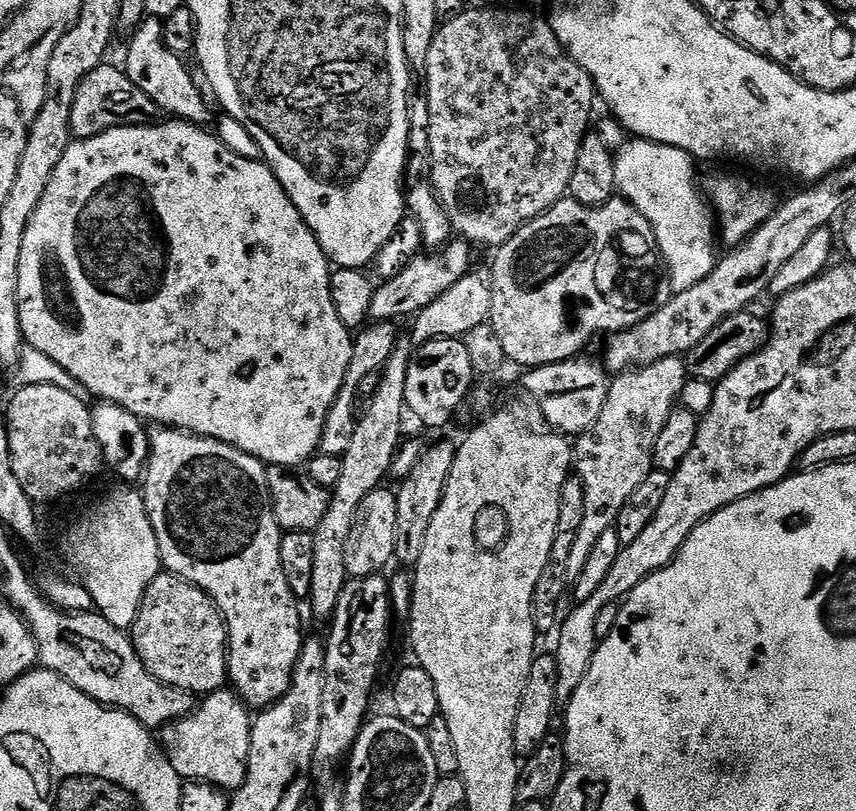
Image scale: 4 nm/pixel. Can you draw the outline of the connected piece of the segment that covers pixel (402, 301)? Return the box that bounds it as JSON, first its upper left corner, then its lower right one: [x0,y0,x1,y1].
[371,238,473,322]

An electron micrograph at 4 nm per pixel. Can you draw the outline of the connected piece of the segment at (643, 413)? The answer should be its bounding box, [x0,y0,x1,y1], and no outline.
[569,356,689,582]

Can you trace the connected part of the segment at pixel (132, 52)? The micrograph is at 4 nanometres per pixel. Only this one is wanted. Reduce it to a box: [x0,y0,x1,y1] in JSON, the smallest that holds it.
[122,18,208,125]

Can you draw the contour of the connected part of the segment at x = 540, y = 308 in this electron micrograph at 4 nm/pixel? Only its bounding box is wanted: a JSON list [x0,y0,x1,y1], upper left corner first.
[490,198,672,370]

